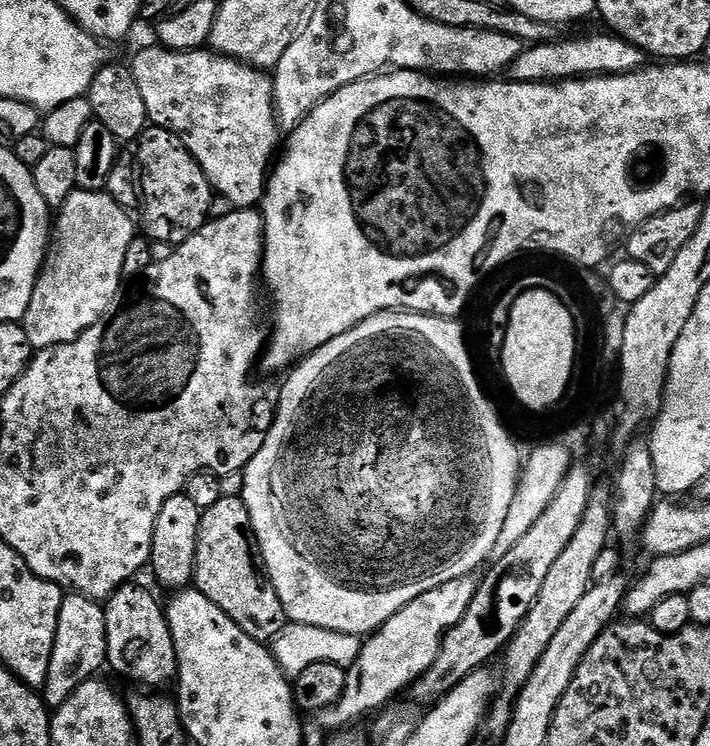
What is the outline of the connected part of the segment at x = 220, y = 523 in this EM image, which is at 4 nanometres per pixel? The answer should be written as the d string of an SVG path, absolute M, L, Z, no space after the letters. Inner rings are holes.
M220 496L209 508L205 507L201 511L194 587L197 592L206 594L206 598L210 598L210 602L214 602L214 606L221 608L242 631L250 634L250 638L255 640L272 642L289 623L288 616L282 610L282 602L278 598L274 586L267 583L262 575L260 549L256 546L256 535L250 522L250 514L241 497Z

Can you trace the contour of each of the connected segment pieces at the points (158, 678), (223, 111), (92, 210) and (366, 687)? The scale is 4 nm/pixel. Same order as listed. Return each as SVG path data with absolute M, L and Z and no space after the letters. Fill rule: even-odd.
M140 582L123 584L113 596L109 596L103 605L106 618L106 650L108 651L107 667L113 668L120 676L133 680L136 684L145 684L145 689L160 690L163 684L168 684L177 679L178 665L174 638L168 625L168 617L162 604L156 601L156 596L148 588L143 588Z
M159 46L142 49L130 60L130 67L134 82L138 82L138 90L146 101L149 121L155 127L170 130L178 134L178 138L182 138L186 150L194 154L198 166L202 166L206 178L212 183L213 193L219 199L221 196L222 199L229 200L232 203L229 205L236 210L255 209L263 201L268 171L277 155L276 143L279 142L280 136L282 140L282 129L276 113L273 77L267 71L253 68L241 60L233 60L231 56L213 54L208 50L169 52Z
M78 190L66 198L58 210L60 228L53 227L50 232L48 255L44 258L44 267L34 286L30 306L26 310L22 327L33 350L53 348L66 342L74 342L94 322L108 312L114 298L120 293L124 271L122 258L126 258L126 246L137 239L138 228L132 225L133 213L123 208L106 191L86 192Z
M470 575L455 578L434 590L426 590L367 637L361 646L360 657L347 669L346 690L342 698L338 698L334 706L318 713L321 726L331 730L347 729L355 725L352 724L355 720L371 712L379 713L383 704L390 703L403 688L404 691L411 689L426 670L434 666L444 645L444 633L462 622L470 602L474 602L477 583L477 577Z

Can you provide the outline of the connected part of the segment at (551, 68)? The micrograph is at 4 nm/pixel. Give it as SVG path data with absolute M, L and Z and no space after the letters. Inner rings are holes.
M607 35L576 36L573 40L557 38L525 47L507 68L507 79L518 84L546 84L585 76L624 76L645 67L646 54L642 49L621 36Z

